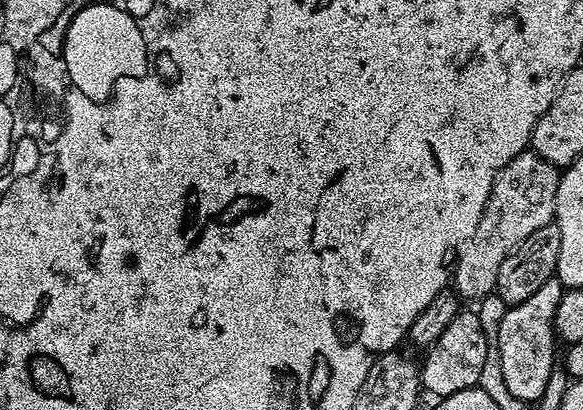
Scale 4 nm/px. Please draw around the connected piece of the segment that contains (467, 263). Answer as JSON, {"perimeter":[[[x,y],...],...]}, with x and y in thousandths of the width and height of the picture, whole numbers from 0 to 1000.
{"perimeter":[[[904,363],[894,368],[861,420],[847,434],[844,471],[816,568],[792,600],[786,617],[786,639],[779,646],[775,700],[794,732],[822,734],[851,710],[858,646],[883,607],[919,559],[952,541],[954,461],[957,459],[959,410],[949,407],[933,383]]]}

